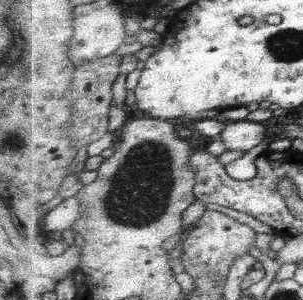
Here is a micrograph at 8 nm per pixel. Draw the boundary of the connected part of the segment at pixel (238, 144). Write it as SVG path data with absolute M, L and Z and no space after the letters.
M225 120L226 128L220 136L226 150L244 150L248 152L264 142L266 126L262 122Z

